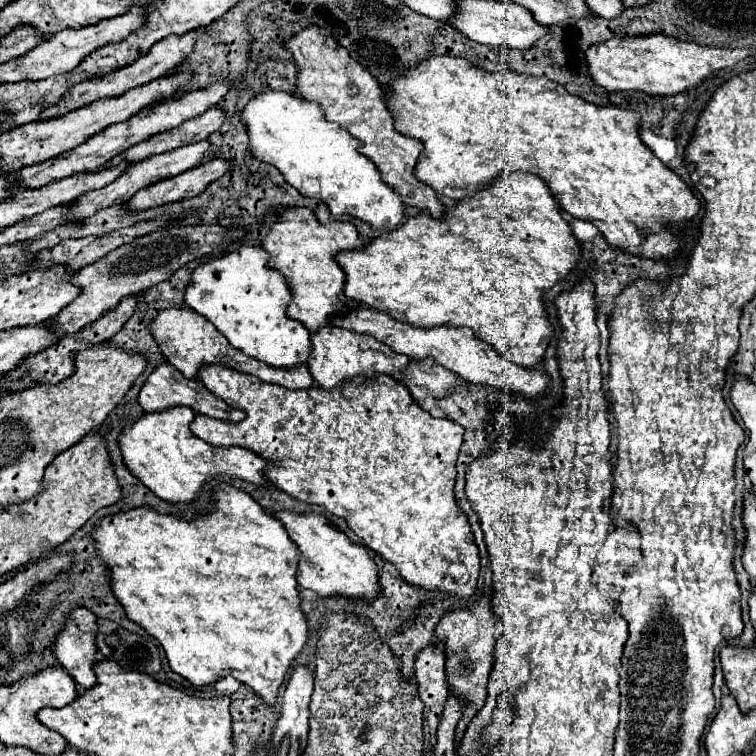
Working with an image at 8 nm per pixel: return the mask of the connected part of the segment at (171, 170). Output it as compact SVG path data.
M202 140L202 142L194 142L194 144L190 144L190 146L180 146L178 150L172 150L172 152L166 152L166 154L158 154L158 156L154 154L154 156L142 160L142 162L136 162L136 164L128 166L126 172L124 172L122 176L118 176L112 184L108 184L108 186L104 186L104 188L100 188L100 190L92 190L92 192L86 192L86 194L78 196L74 208L72 208L70 216L68 216L68 220L84 220L84 218L96 214L96 212L102 210L102 208L108 208L108 206L118 204L118 202L128 202L138 190L142 190L142 188L146 188L146 186L150 186L150 184L156 184L156 182L160 182L160 180L172 178L172 176L176 176L176 174L182 174L182 172L194 168L194 166L198 166L200 160L204 158L204 154L206 154L210 148L212 148L210 140Z

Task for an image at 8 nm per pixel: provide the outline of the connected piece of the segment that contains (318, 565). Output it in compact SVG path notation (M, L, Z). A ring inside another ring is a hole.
M276 512L276 518L286 526L288 536L300 548L302 556L298 562L298 584L302 588L314 590L320 598L344 598L344 600L362 600L378 598L378 564L368 554L366 546L352 542L346 532L336 530L320 514L294 514L294 512Z

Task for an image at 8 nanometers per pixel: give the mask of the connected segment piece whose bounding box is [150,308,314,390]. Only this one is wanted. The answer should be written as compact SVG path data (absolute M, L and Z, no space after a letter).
M166 308L166 310L162 310L162 314L158 314L154 318L154 322L150 324L150 330L152 330L162 354L166 356L166 360L172 366L176 366L186 378L198 378L198 370L202 366L222 364L222 366L234 368L238 372L252 374L252 376L260 378L262 382L284 386L288 390L312 388L312 384L314 384L312 374L306 366L298 366L298 368L292 368L292 370L272 368L272 366L266 366L266 364L258 362L256 358L250 358L250 356L238 352L236 348L230 346L230 342L206 318L202 318L198 312L194 312L190 308Z

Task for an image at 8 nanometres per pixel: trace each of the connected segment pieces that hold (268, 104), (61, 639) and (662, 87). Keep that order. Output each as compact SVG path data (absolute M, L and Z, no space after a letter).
M264 90L242 110L242 120L248 126L254 158L276 166L302 196L324 200L334 216L350 214L380 230L394 230L404 218L404 202L398 190L382 182L378 168L358 152L360 142L356 138L350 138L338 124L324 120L316 102Z
M78 608L66 620L66 628L60 632L56 644L52 646L58 662L84 690L90 690L96 684L94 674L94 664L98 662L96 634L98 634L96 616L86 608Z
M664 34L612 38L586 50L592 80L610 92L638 90L650 96L676 96L700 86L710 74L730 68L746 58L746 48L708 48L668 38Z

